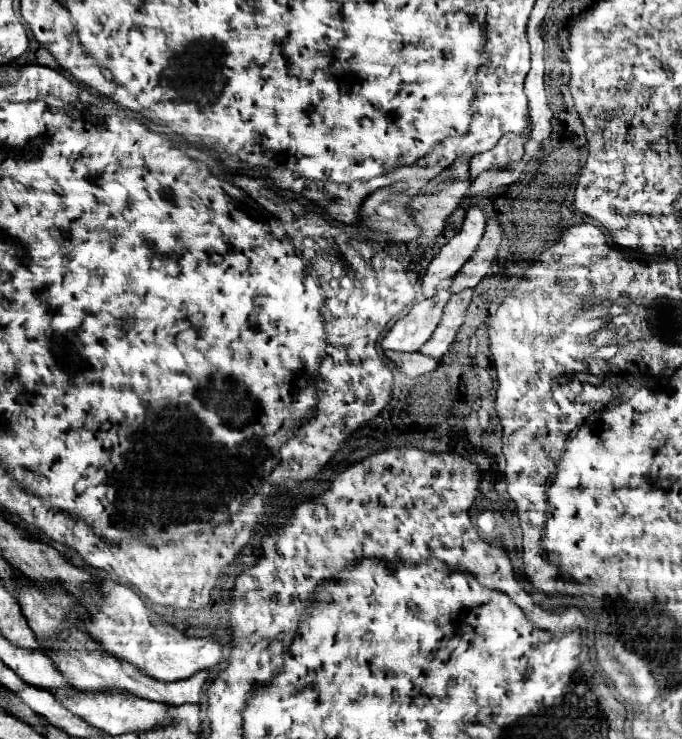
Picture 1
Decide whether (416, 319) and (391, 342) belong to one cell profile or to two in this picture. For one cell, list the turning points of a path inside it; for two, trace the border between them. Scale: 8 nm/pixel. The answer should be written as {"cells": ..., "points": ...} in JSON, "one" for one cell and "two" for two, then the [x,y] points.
{"cells":"one","points":[[401,328]]}

